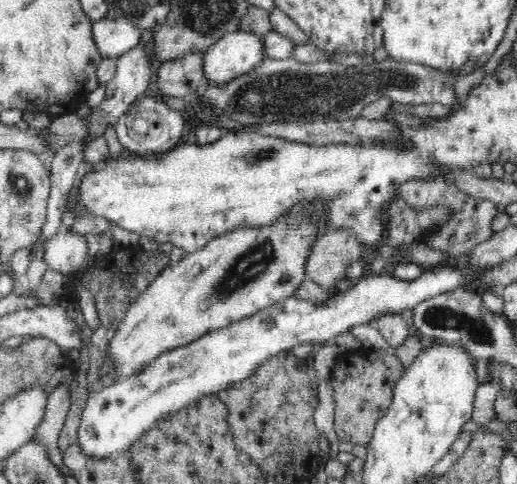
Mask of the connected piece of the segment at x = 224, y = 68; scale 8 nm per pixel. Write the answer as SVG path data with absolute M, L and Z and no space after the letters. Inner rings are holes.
M236 29L203 52L203 72L209 84L227 84L227 80L252 71L265 60L265 44L252 32Z

